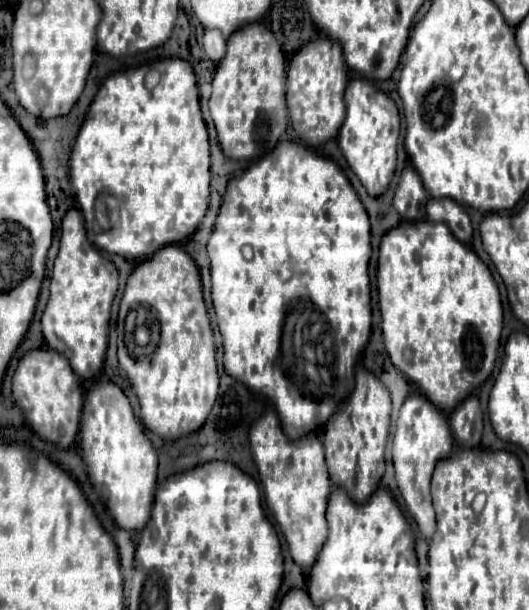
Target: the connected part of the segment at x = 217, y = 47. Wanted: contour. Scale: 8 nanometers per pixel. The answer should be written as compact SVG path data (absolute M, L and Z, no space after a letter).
M206 29L204 31L204 39L202 39L202 49L204 49L204 55L212 61L220 61L224 57L224 51L226 51L226 39L220 31L216 29Z

